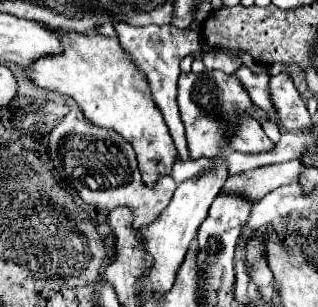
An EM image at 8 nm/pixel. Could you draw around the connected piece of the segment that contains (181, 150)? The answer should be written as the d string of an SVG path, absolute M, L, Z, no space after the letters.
M116 23L116 31L118 31L118 39L120 43L124 43L124 49L128 51L128 55L132 55L132 59L136 59L136 63L142 67L142 71L148 77L150 89L152 89L152 97L156 101L156 105L160 107L164 121L170 129L170 135L174 139L174 145L178 149L178 159L188 159L188 147L186 147L186 135L184 135L184 123L180 119L180 111L176 107L176 79L180 75L180 61L188 55L188 53L196 53L200 51L200 35L196 31L186 31L186 29L176 29L172 25L168 27L156 27L156 25L146 25L146 27L132 27L126 23Z

